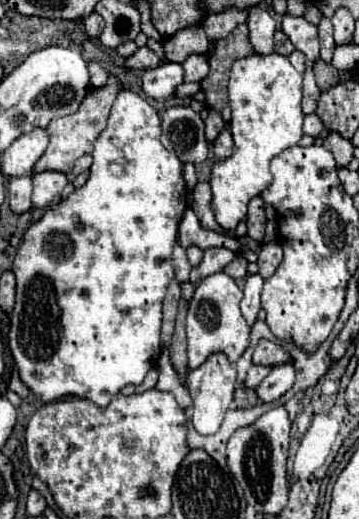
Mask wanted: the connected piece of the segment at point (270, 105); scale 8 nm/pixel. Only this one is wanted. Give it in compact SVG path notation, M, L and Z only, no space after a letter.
M253 54L233 62L229 74L229 106L231 122L229 130L233 134L233 154L225 160L215 162L211 168L211 192L213 192L213 212L215 220L225 230L235 230L237 224L247 214L247 204L261 196L265 188L273 182L269 170L271 160L277 158L285 148L295 146L303 136L303 76L291 66L287 56L281 54Z

